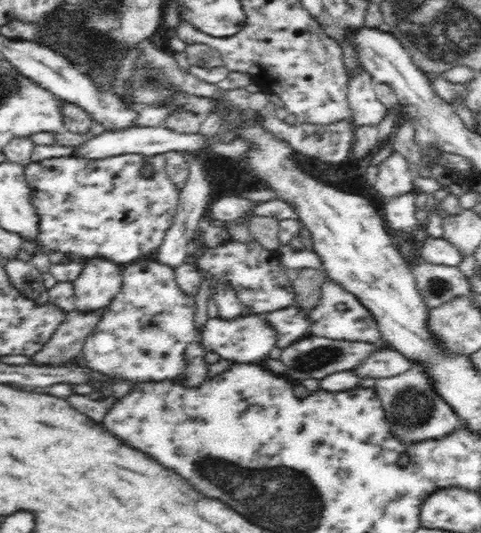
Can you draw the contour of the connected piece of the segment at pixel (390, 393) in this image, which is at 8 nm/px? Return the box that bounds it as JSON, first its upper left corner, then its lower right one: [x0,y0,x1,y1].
[374,366,464,445]

